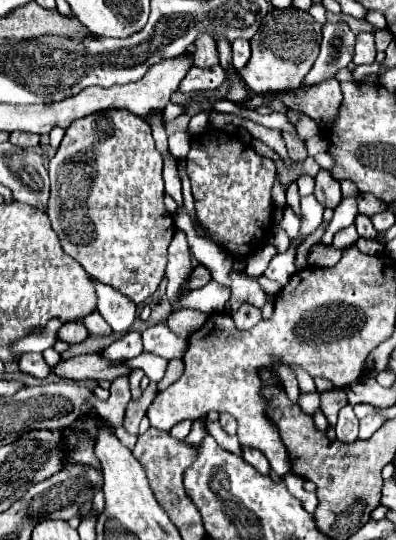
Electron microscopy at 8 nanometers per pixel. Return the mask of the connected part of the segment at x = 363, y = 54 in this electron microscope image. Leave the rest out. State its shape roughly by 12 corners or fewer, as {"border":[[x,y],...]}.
{"border":[[372,33],[356,35],[354,63],[374,63]]}

